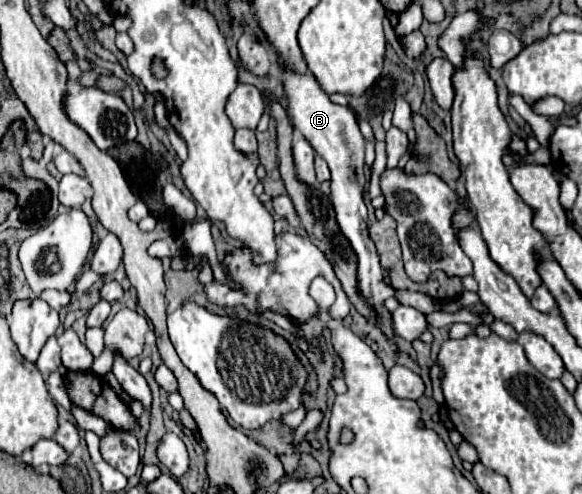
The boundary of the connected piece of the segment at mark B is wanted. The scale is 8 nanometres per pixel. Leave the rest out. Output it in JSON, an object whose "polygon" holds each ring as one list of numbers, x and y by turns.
{"polygon":[[285,70,281,74,281,80,285,84,295,128,307,138,307,142,311,142,315,153,326,160,331,170,331,202,337,214,337,224,351,242,351,248,355,250,359,260,359,290,375,308,383,306,387,298,395,296,395,290,383,280,379,256,367,236,367,208,363,202,363,186,367,182,364,171,365,138,359,132,355,116,347,108,333,104,311,72,301,76,297,72]]}

